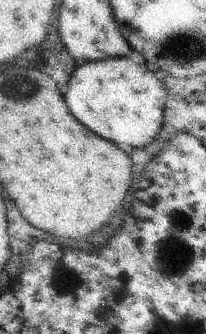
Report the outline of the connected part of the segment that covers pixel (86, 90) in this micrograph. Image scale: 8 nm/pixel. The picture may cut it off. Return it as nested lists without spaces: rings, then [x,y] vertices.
[[[134,55],[80,62],[67,85],[69,111],[93,133],[115,145],[147,147],[161,131],[169,92],[165,83],[141,63]]]

